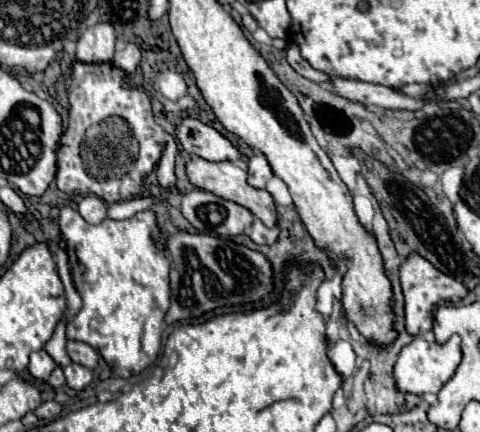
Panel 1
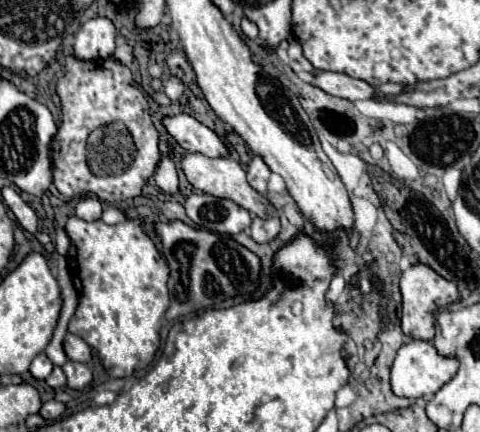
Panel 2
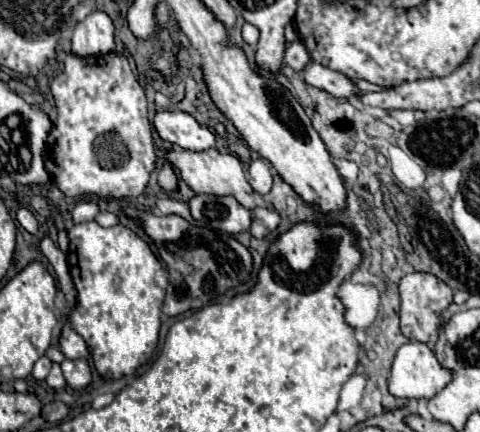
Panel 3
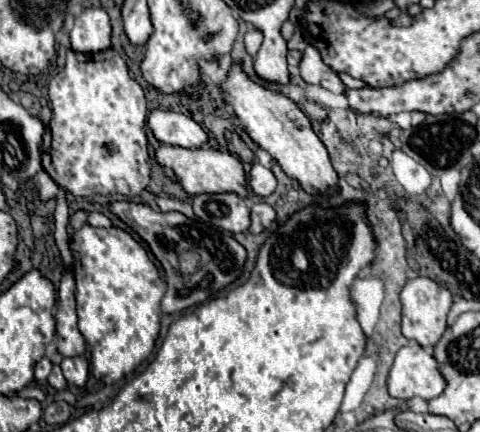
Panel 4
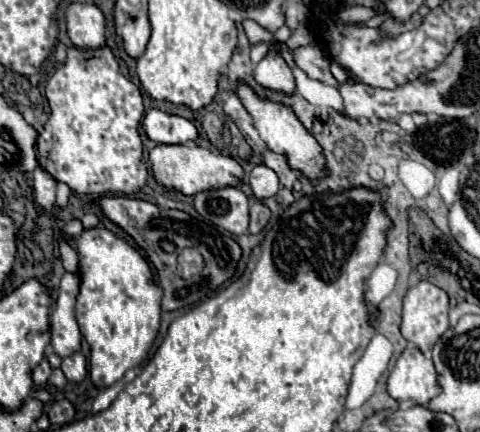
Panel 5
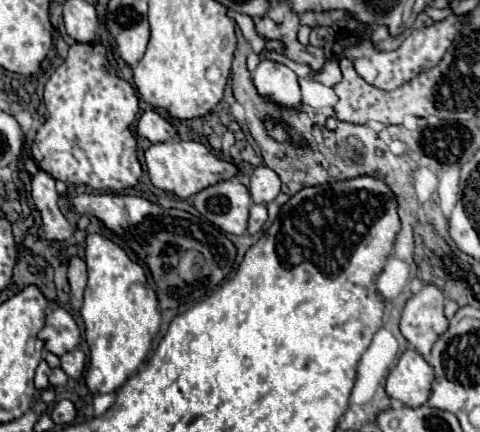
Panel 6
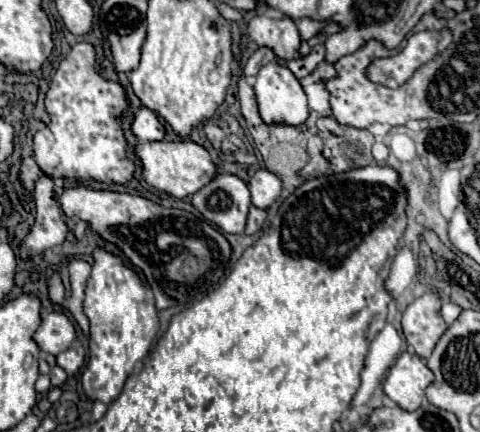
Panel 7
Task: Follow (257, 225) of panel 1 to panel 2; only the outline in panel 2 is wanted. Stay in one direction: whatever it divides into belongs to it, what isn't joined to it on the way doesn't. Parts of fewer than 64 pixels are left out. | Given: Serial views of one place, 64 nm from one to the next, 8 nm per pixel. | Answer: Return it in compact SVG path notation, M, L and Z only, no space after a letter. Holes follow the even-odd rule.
M254 216L252 226L250 226L250 236L256 242L270 242L276 234L280 232L280 218L278 216L270 216L270 218L260 218Z

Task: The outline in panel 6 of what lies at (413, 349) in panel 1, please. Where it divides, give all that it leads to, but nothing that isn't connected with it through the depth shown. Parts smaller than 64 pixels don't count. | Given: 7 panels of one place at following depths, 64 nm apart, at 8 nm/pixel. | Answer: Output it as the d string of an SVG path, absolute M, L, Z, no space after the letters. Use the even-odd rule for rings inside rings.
M408 348L386 378L386 394L410 408L418 408L428 400L432 380L432 366L416 350Z

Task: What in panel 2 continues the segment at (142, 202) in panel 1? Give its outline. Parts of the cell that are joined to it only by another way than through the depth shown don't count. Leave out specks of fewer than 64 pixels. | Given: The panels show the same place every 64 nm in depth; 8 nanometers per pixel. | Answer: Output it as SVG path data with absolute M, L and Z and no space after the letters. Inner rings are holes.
M106 208L104 212L102 212L102 218L100 218L104 224L118 224L118 222L122 222L124 220L124 214L118 210L118 208Z

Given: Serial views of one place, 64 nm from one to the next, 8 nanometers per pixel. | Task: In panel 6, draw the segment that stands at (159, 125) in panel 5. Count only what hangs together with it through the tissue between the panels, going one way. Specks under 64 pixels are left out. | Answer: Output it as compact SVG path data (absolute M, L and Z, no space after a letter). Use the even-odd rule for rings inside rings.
M154 110L142 112L138 126L136 126L136 132L138 132L138 136L142 136L150 142L166 142L176 136L174 126Z

